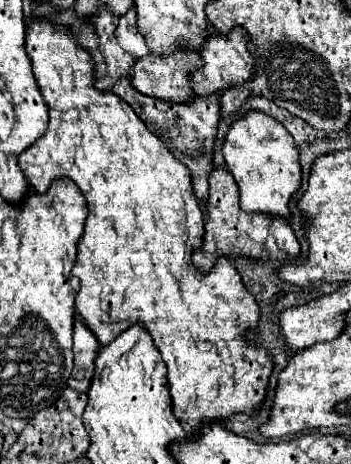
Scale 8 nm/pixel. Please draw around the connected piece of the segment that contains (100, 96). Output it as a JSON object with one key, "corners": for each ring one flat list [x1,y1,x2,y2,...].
{"corners":[[38,20,38,22,32,22,26,30,26,50,32,58,32,66,34,66,34,78,38,82,38,88,48,104,48,112,50,112,50,124,48,124,48,130,42,138,38,138,26,152,20,154,20,168,28,180,28,184,34,188,36,194,40,192,48,192,50,184,58,178,64,178,64,180,72,180,82,196,86,198,86,204,88,204,88,218,86,218,86,228,84,228,84,236,78,244,78,266,74,266,74,276,80,280,80,292,76,296,76,310,78,314,84,318,84,324,90,328,90,332,98,338,100,346,106,346,110,344,110,340,114,340,118,334,122,334,126,328,134,326,134,324,142,324,156,348,160,350,162,354,162,360,166,362,166,368,168,368,168,386,170,386,170,392,172,392,172,410,174,410,174,416,180,420,180,422,186,422,190,424,190,428,194,430,194,434,198,434,202,430,202,426,206,422,222,422,226,418,230,418,232,414,248,414,248,416,254,416,260,406,264,404,266,400,266,388,268,388,268,378,272,374,272,368,274,368,274,362,272,362,272,356,268,350,244,340,246,332,248,330,256,330,258,328,258,322,260,322,260,308,254,300,254,296,244,288,242,280,240,280,240,274,236,272,236,268,232,266,230,260,226,258,220,258,216,262,216,266,212,268,210,274,200,274,194,266,192,266,192,260,190,256,202,248,202,210,198,206,198,200,192,192,192,184,190,184,190,170,186,170,186,166,176,160,170,150,166,148,166,144,154,136,146,124,134,114,134,110,122,100,118,98,116,94,112,92,100,92,94,88,94,62,92,62,92,56,82,50,82,48,76,48,76,38,62,26,56,26,48,20]]}

